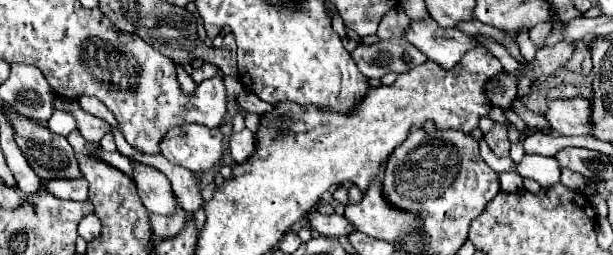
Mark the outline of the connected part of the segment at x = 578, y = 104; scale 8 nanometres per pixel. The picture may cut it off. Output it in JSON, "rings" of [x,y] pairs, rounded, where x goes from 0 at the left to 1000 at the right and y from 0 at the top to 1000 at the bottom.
{"rings":[[[948,376],[928,392],[896,392],[889,471],[912,533],[958,533],[964,518],[964,408]]]}

